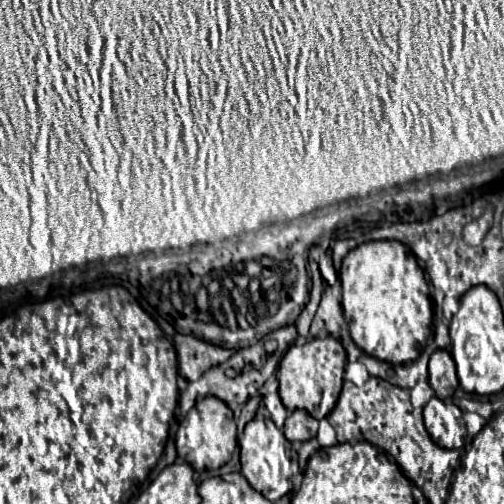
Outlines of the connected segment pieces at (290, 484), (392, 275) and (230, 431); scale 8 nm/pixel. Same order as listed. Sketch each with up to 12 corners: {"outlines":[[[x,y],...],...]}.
{"outlines":[[[268,418],[240,438],[242,474],[270,502],[294,488],[298,454]],[[396,240],[342,260],[344,318],[388,364],[432,332],[424,270]],[[198,400],[176,432],[178,458],[218,470],[236,450],[232,410]]]}

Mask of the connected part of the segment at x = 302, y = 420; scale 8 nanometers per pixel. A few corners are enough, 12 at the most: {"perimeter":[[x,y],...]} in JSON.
{"perimeter":[[294,410],[284,424],[290,442],[304,442],[318,432],[318,420]]}

